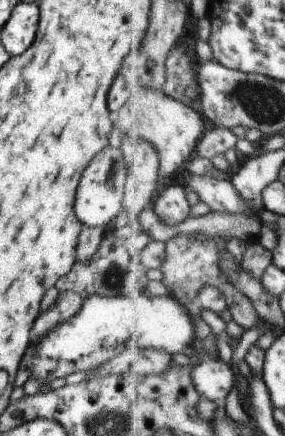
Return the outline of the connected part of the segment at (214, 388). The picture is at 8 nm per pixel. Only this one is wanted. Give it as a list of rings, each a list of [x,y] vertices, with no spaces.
[[[206,359],[194,367],[192,378],[196,384],[196,390],[203,397],[216,401],[226,402],[230,392],[236,386],[236,376],[233,366],[226,361],[219,359]]]

